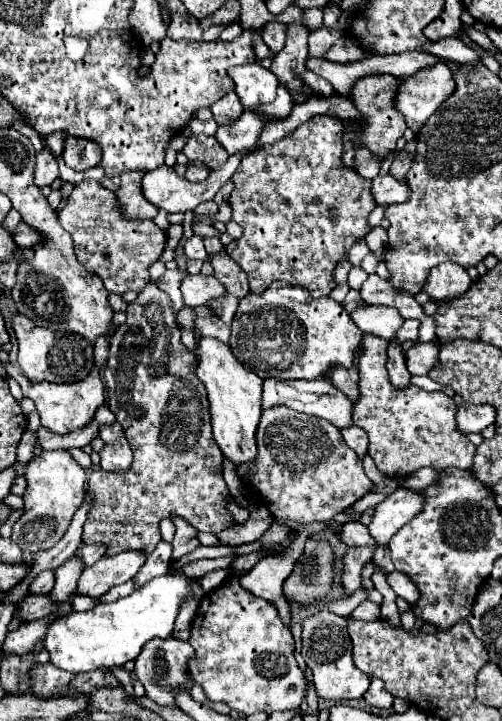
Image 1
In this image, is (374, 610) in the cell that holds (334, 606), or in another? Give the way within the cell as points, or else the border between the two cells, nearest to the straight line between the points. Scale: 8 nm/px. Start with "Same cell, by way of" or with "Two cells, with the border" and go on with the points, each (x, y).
Two cells, with the border (351, 616), (352, 611), (354, 611), (354, 609), (356, 609), (356, 607), (358, 607), (360, 603), (363, 603), (365, 600), (367, 600)

